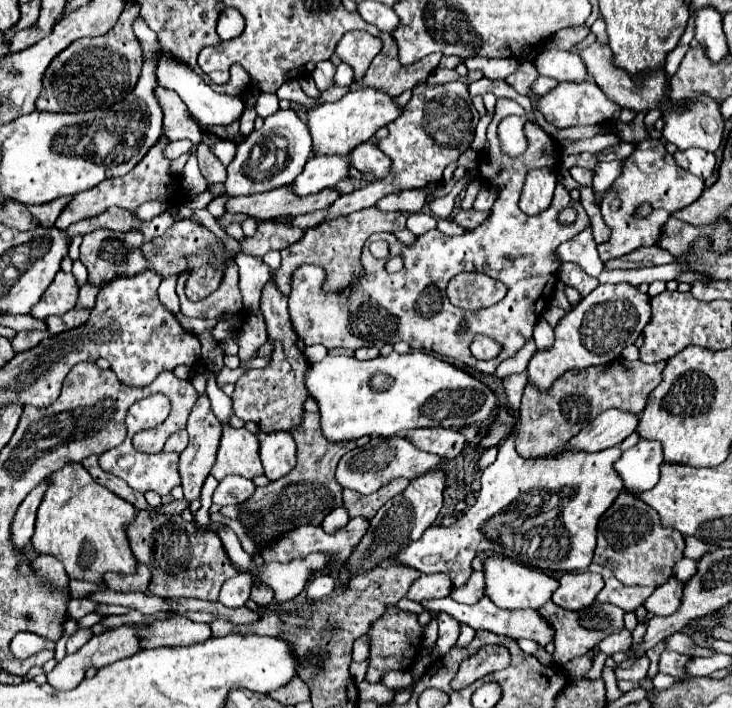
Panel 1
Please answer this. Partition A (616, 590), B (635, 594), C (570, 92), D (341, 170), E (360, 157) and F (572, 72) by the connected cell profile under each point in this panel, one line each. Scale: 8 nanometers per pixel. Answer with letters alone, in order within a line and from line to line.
A B
C
D
E
F

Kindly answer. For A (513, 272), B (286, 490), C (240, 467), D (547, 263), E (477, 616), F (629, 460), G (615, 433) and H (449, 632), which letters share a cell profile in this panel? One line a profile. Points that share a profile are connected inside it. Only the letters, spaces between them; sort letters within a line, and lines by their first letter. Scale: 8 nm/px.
A D
B
C
E
F
G
H

